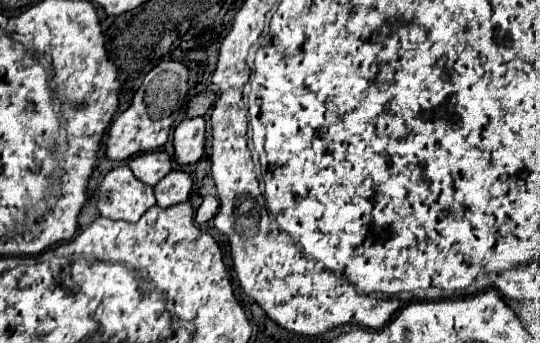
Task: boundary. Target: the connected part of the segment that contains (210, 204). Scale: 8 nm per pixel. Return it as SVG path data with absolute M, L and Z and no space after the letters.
M207 195L207 197L203 199L203 203L201 203L201 207L199 207L197 213L195 213L195 221L197 221L197 223L205 223L205 221L213 219L213 217L217 215L217 209L219 209L217 197Z

